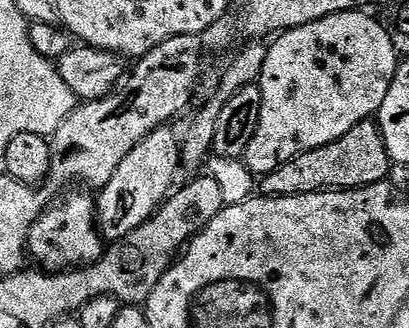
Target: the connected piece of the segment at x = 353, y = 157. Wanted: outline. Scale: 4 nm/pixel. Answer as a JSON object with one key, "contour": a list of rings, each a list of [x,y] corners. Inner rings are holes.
{"contour":[[[373,120],[362,121],[352,127],[348,135],[319,149],[301,153],[276,171],[265,174],[261,178],[260,193],[263,197],[291,197],[339,189],[362,189],[365,185],[381,185],[390,176],[391,164],[381,129]]]}

